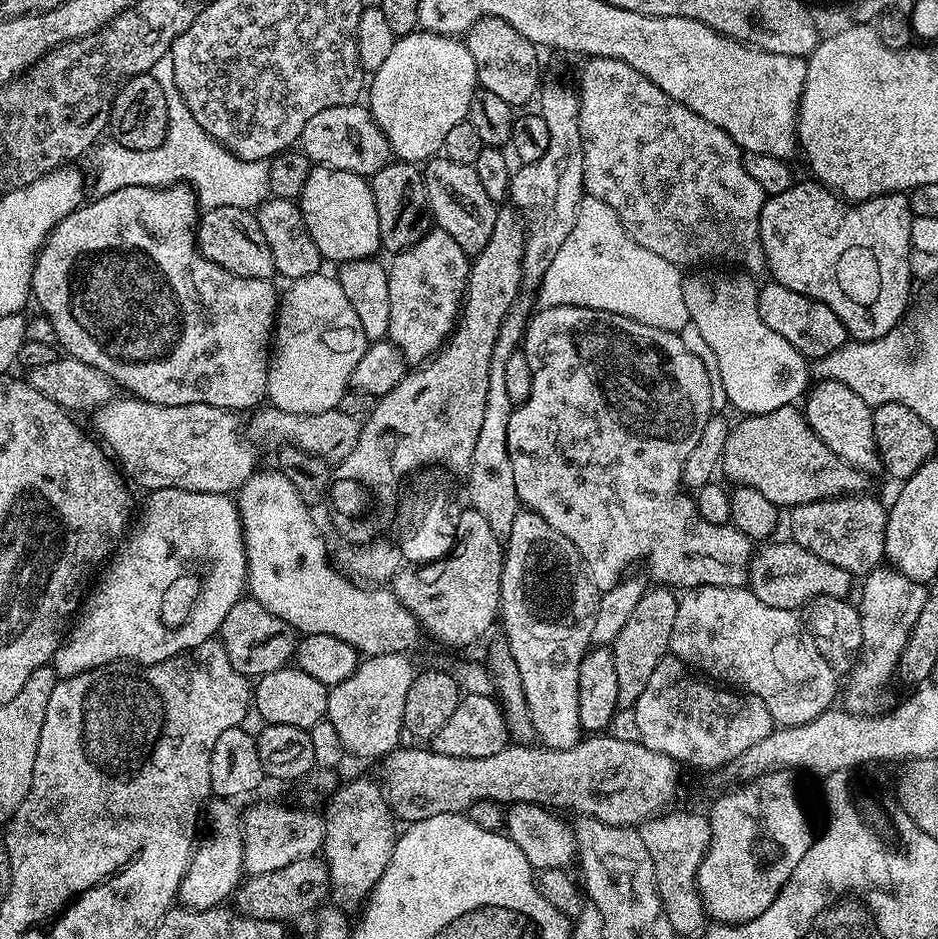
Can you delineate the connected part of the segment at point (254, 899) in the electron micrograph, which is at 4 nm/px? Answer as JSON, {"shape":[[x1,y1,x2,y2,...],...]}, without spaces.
{"shape":[[319,855,307,856,298,858,298,862,290,862,290,866,282,866,282,870,248,876,234,893,234,908,250,918,292,922,307,917,307,912,315,913,329,899,331,890,327,863]]}

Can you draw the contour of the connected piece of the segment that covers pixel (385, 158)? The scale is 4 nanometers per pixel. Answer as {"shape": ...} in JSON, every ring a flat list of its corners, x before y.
{"shape":[[360,102,346,106,330,106,319,114,314,114,314,118,310,118,306,126,302,126,298,148,313,165,346,170,365,178,372,177,393,159,388,139,372,121,371,112]]}

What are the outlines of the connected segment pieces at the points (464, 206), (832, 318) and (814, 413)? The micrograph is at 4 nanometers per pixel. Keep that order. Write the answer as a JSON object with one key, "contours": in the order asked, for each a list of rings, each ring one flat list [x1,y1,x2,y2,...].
{"contours":[[[440,154,423,165,424,181,428,191,428,211,435,227,442,229,469,258,479,256,482,246,490,242,490,233,494,230,494,218,498,211,497,201,486,195,482,182,471,164,454,162]],[[775,282,761,283,756,297,758,298,758,314,762,314,762,322,774,330,774,334,782,334,794,350,798,350,809,361,821,360,826,354,834,354,847,344,850,337,846,326,842,326,842,318,830,310,822,302,810,298,806,294,794,294,794,290,786,290,786,286]],[[837,380,813,383,806,393,802,411,814,434,818,434,818,438,822,438,822,442,826,442,826,446,830,446,830,450,842,458,842,462,865,474,881,471,880,455,874,442,872,408,862,402,862,398,858,398,850,386,842,386,842,382]]]}

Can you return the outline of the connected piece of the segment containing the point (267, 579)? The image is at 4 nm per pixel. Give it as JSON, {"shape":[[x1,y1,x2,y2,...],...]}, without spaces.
{"shape":[[257,470,245,482,238,493,240,521,244,531,244,545,248,559,247,591,251,599,256,600,270,614,282,618,297,633,334,634,334,638,342,638,342,642,350,642,357,652,365,657,381,656,382,654,411,653,411,648,422,637,420,623,398,602,391,590,373,590,363,583,357,582,339,571,330,559,330,548,312,517,313,509,294,490,294,482,286,478,278,470,263,472]]}

